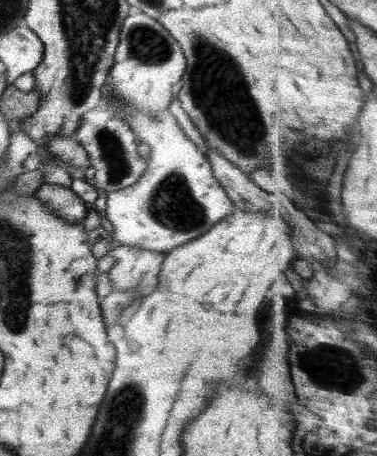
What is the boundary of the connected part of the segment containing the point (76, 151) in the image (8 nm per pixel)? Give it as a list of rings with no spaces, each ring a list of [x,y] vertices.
[[[48,135],[48,145],[45,145],[47,150],[55,158],[63,161],[69,166],[80,168],[72,173],[72,179],[85,179],[84,171],[90,167],[88,154],[80,143],[73,139],[72,135],[64,137],[64,135]]]

